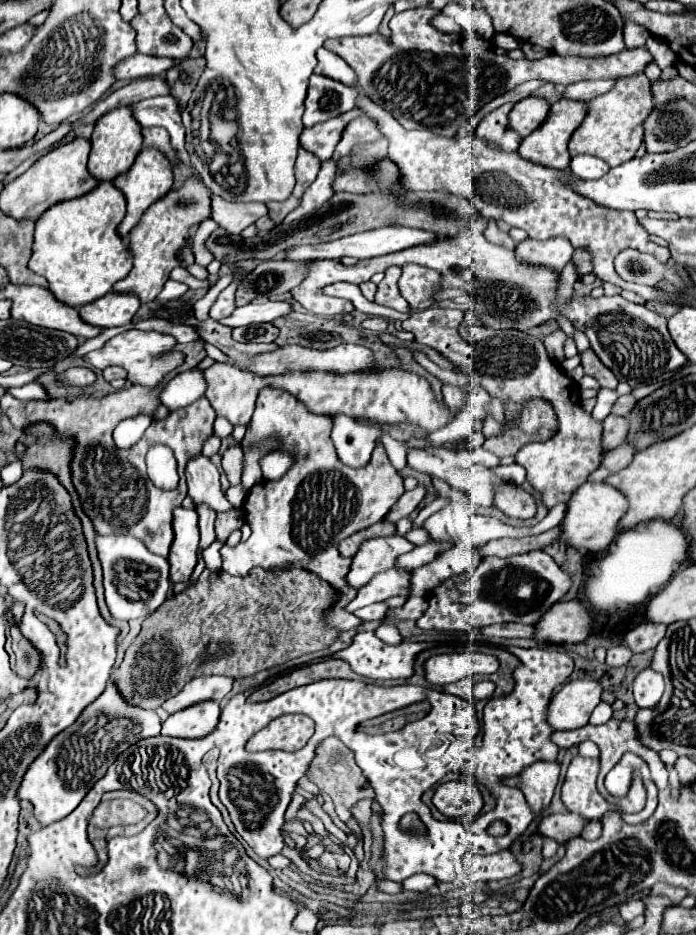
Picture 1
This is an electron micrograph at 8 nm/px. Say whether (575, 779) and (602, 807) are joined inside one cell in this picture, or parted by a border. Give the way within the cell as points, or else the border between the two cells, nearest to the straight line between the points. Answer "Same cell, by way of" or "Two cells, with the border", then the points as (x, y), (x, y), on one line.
Same cell, by way of (586, 812), (602, 808)

